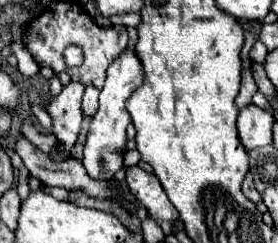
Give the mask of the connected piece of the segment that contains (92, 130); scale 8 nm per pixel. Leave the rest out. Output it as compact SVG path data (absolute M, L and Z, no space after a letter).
M125 47L107 69L107 81L99 95L99 109L93 115L93 121L87 133L85 151L83 151L83 165L93 179L109 181L123 167L123 151L125 151L125 141L127 141L125 129L131 123L131 117L125 109L125 101L133 95L135 89L143 85L143 77L145 77L143 65L135 53L135 47Z

